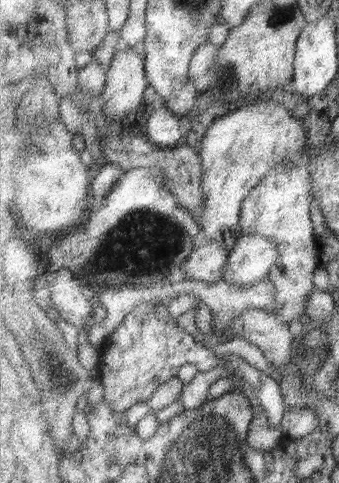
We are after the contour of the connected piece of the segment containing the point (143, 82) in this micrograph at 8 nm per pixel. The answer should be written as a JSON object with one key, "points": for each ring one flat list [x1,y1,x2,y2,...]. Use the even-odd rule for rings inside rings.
{"points":[[124,46,119,47,113,56,108,69,106,86,101,93,106,101,104,110,108,118,125,118,133,109,137,109,143,103,145,89,150,85,145,69,145,58,145,55,141,55,139,51]]}

